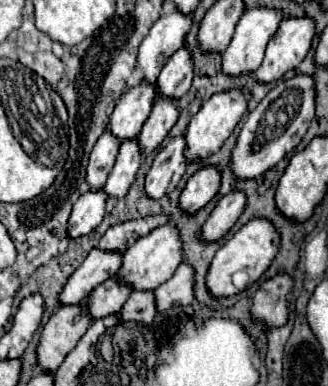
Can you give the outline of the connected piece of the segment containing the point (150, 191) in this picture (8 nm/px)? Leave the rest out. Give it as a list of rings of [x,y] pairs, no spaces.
[[[173,138],[165,148],[161,148],[161,152],[155,156],[147,176],[145,176],[145,194],[151,200],[159,200],[163,196],[169,194],[169,190],[173,190],[181,176],[185,174],[187,168],[187,160],[183,156],[183,148],[185,148],[185,138]]]

